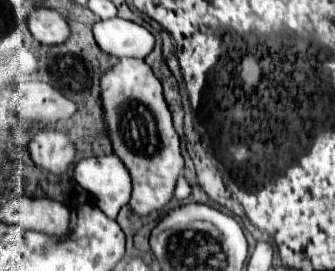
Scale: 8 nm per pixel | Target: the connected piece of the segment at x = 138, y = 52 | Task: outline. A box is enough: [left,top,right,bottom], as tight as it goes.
[93,17,155,59]

